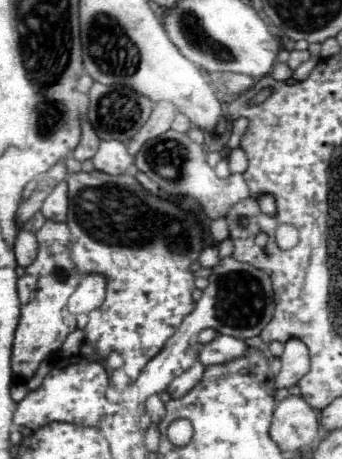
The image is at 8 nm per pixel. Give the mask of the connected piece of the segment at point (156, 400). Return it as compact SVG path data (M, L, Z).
M150 396L148 400L146 400L146 412L148 412L148 416L152 418L152 422L154 424L158 424L162 418L164 418L164 414L166 414L166 408L164 408L164 402L160 400L160 396Z

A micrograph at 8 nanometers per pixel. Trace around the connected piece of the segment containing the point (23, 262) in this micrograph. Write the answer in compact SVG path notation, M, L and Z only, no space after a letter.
M22 230L16 238L16 246L14 246L14 254L16 254L16 262L20 266L30 266L34 260L36 260L36 254L38 254L38 242L36 242L36 236L32 232L26 232Z

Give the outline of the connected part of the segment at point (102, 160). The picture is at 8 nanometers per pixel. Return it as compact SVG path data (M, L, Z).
M104 140L100 142L100 148L96 156L92 158L94 168L104 174L126 174L134 162L130 156L126 144L118 144L118 140Z

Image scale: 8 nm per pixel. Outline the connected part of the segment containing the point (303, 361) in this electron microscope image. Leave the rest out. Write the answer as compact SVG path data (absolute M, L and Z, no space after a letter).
M290 338L284 344L284 354L280 356L280 360L282 360L282 370L276 376L278 388L290 388L290 386L298 384L298 380L310 370L308 348L298 338Z

